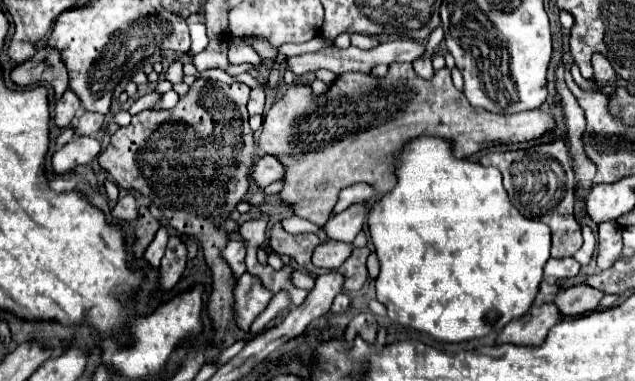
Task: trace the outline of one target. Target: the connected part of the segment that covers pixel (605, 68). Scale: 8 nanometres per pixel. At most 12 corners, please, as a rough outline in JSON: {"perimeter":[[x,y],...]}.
{"perimeter":[[596,53],[592,57],[594,79],[612,85],[616,73],[612,65]]}

